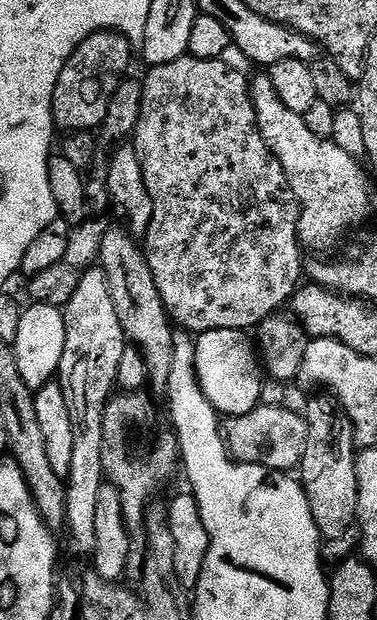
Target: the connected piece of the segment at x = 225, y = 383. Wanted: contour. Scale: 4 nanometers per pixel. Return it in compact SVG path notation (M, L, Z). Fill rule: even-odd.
M211 330L196 337L197 377L201 389L209 399L212 411L222 412L222 417L242 416L261 403L263 372L255 344L241 330Z

